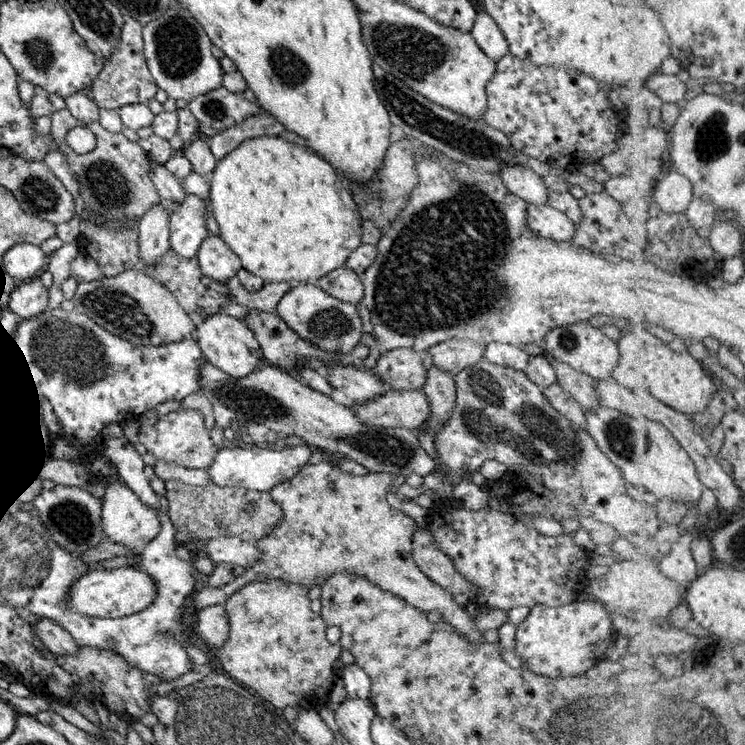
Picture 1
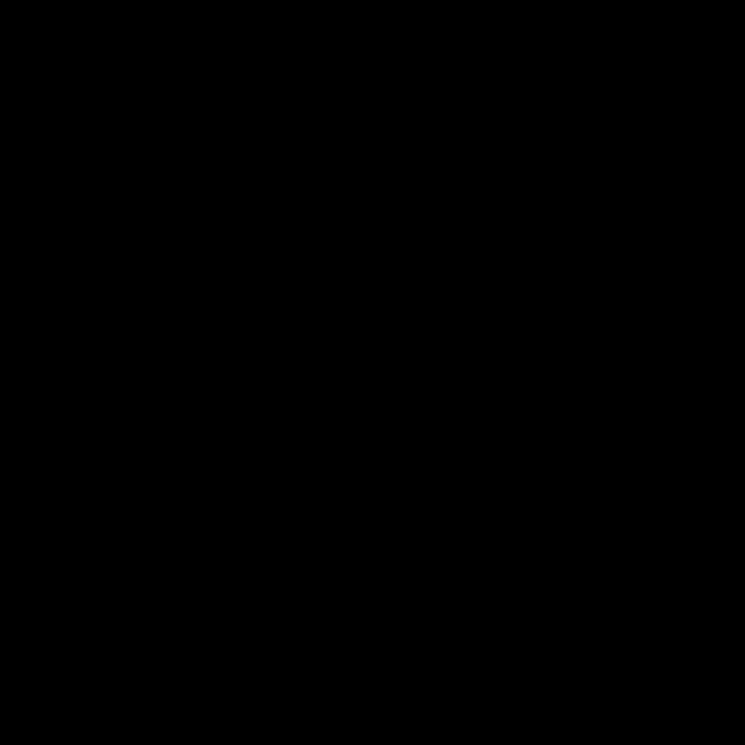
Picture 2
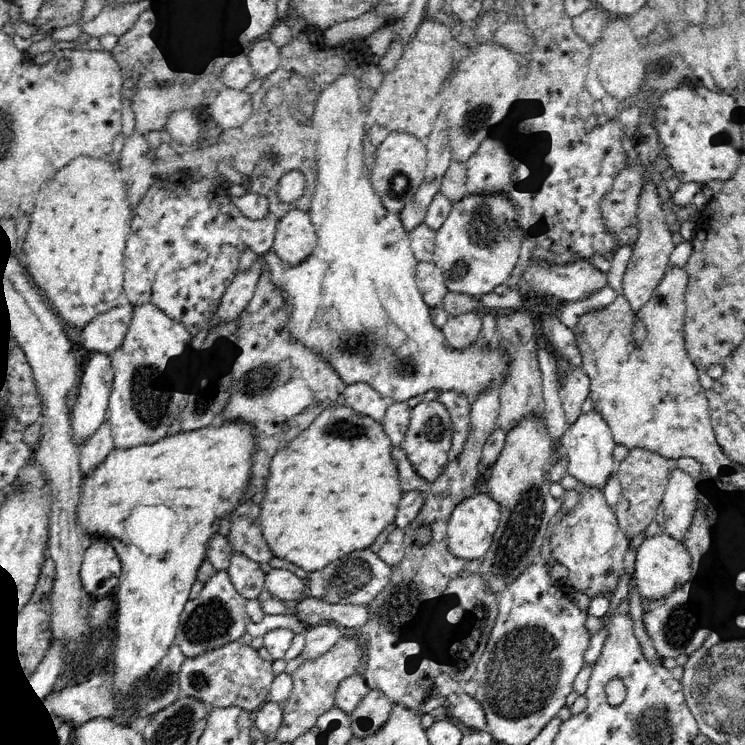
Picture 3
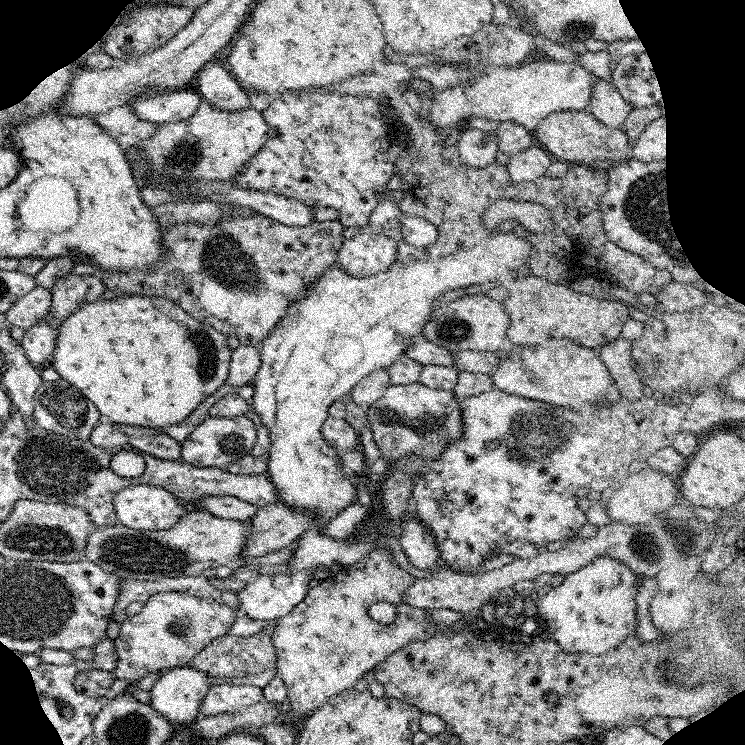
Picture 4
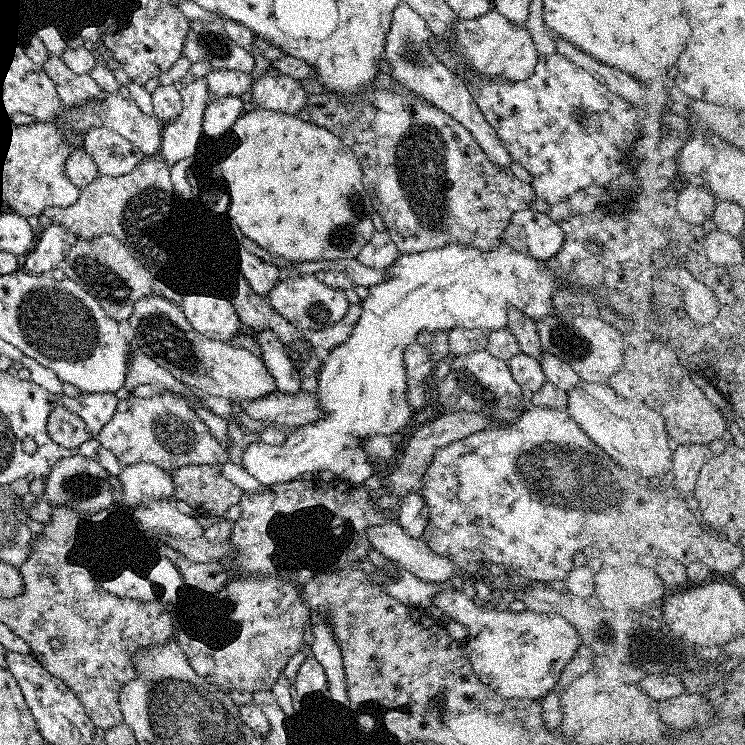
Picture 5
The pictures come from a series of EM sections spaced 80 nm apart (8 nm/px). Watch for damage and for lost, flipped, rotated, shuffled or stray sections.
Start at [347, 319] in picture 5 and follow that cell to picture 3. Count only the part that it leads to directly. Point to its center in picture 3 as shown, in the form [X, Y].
[459, 405]

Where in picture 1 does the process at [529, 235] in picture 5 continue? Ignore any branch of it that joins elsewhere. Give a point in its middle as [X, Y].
[545, 222]

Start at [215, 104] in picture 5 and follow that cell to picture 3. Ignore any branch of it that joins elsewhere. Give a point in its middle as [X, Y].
[282, 584]

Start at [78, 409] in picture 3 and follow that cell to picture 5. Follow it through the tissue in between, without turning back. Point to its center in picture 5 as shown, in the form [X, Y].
[472, 3]

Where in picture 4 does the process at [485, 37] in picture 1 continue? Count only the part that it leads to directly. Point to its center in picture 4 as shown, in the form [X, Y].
[218, 87]

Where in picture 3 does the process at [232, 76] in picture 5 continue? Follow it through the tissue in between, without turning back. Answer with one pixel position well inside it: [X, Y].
[247, 577]

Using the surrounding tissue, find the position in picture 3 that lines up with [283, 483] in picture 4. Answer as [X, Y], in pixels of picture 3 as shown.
[486, 395]

